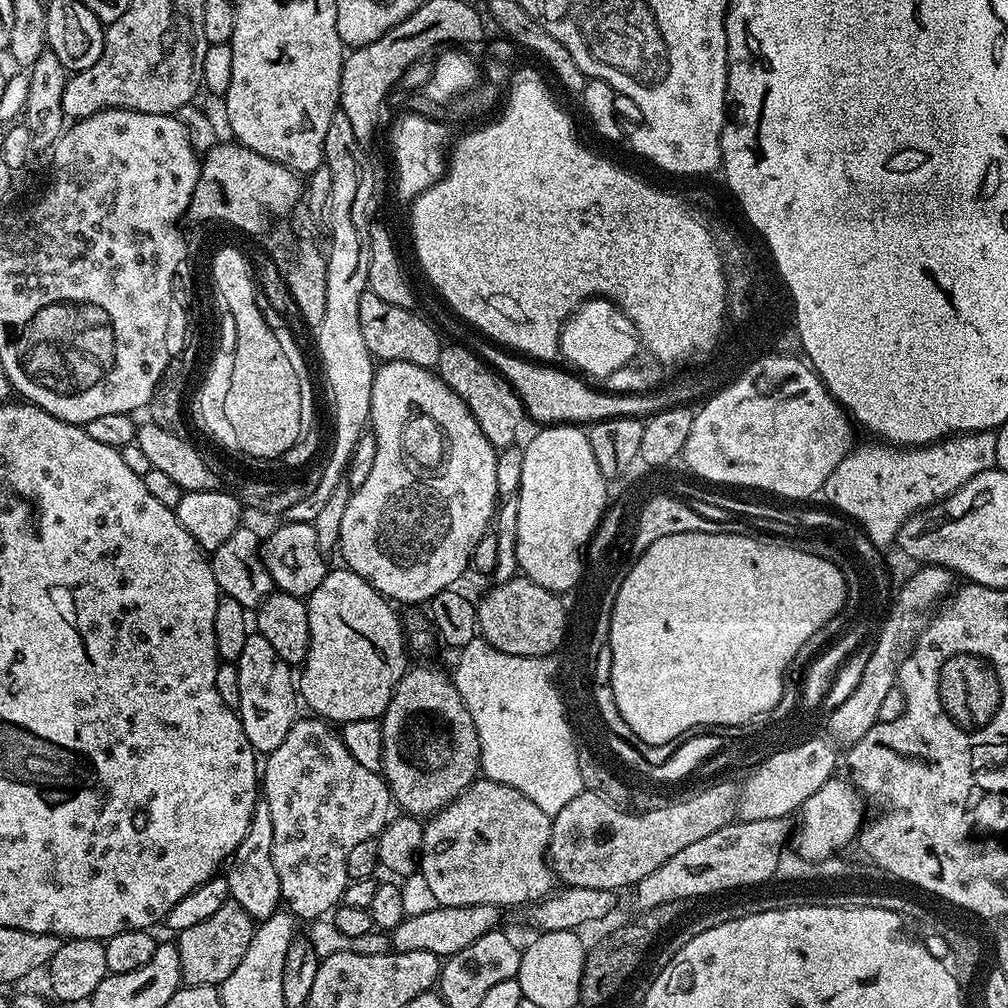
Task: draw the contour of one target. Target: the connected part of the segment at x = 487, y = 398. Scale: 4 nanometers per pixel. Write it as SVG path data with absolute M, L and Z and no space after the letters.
M445 343L438 354L435 371L444 379L446 386L466 402L474 422L482 426L482 434L491 442L493 448L501 450L517 443L520 423L526 420L524 405L516 396L515 390L492 365L485 362L479 351L471 352L464 344Z

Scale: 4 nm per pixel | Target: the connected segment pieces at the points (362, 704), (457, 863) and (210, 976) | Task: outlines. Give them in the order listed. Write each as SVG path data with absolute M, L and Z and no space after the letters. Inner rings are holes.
M347 566L339 567L333 567L327 572L318 590L306 598L310 618L310 646L308 657L298 672L298 696L303 703L304 700L308 703L312 711L309 713L343 726L359 720L380 720L386 706L390 706L393 690L408 671L410 661L406 651L406 628L400 625L396 617L397 609L361 576L351 572Z
M487 778L476 779L466 791L424 824L424 845L418 872L425 876L439 907L494 906L501 910L515 904L531 906L554 888L554 873L546 859L552 837L553 817L548 816L526 794Z
M231 902L224 904L206 922L198 922L182 930L175 937L174 943L180 959L180 975L184 984L220 985L230 974L234 974L234 966L242 962L242 954L246 954L246 946L250 946L254 922L242 906Z

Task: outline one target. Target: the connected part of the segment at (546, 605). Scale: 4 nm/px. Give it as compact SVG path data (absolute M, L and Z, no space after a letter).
M523 574L511 576L509 580L499 581L484 597L479 597L476 613L478 614L478 636L494 650L502 650L502 654L518 654L519 656L546 657L555 653L560 643L565 643L568 631L569 613L557 593L538 586Z

